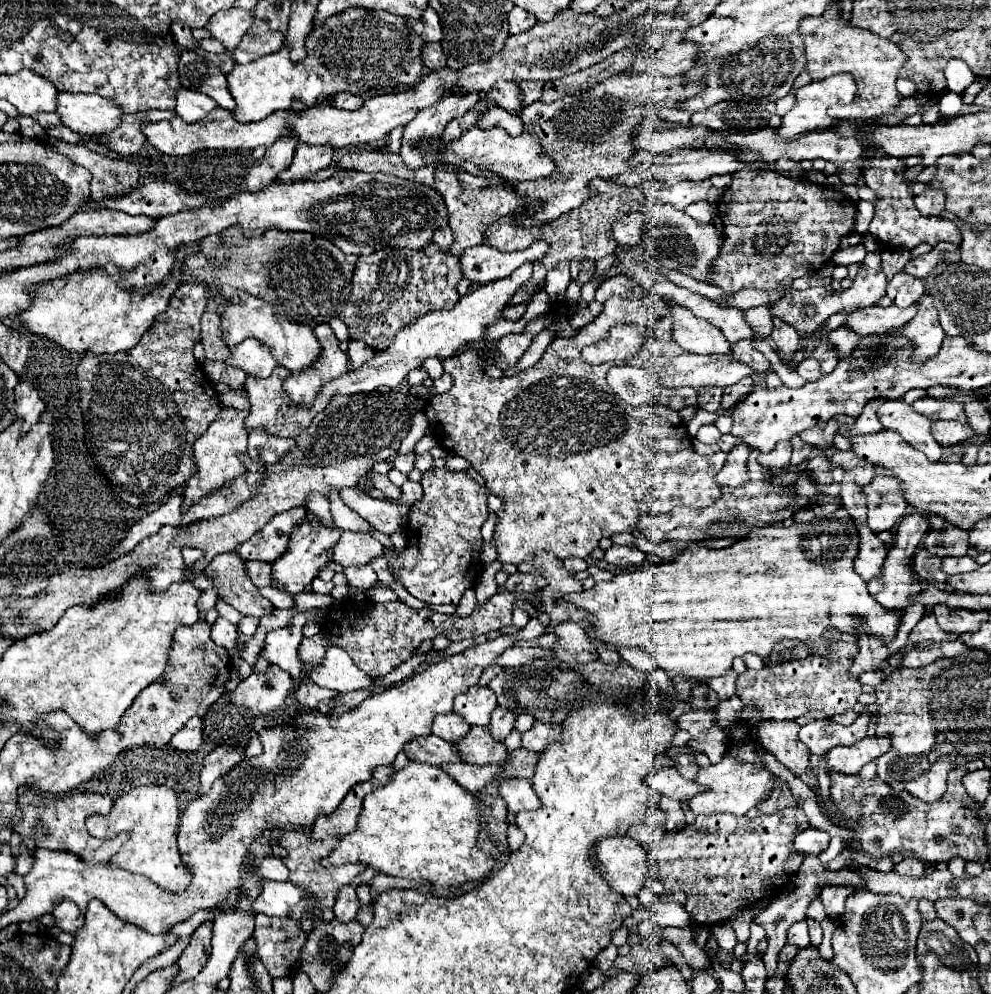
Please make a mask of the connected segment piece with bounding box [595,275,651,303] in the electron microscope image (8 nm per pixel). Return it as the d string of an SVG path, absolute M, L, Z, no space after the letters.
M617 275L617 277L611 277L607 281L601 283L601 287L597 289L595 293L595 301L603 303L607 297L611 295L625 295L625 297L641 297L641 295L651 295L647 289L639 287L639 285L633 285L629 277L625 275Z

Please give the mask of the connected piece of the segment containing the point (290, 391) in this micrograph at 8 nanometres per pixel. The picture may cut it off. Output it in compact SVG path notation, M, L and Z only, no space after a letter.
M321 323L313 329L313 333L323 347L319 361L307 371L291 373L291 377L285 381L285 393L289 401L301 407L313 405L325 383L347 373L347 355L339 349L339 339L331 327L327 323Z

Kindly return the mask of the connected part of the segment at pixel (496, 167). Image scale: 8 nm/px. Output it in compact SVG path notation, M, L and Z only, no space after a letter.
M471 127L469 131L463 133L461 139L455 139L449 145L443 145L439 141L437 145L437 159L447 159L451 163L465 163L467 173L477 173L481 175L479 169L489 169L493 173L499 173L501 177L509 181L535 181L535 179L545 179L551 173L555 173L555 163L543 153L543 147L539 145L539 139L535 139L533 133L523 131L517 137L511 137L505 129L491 127L491 129L479 129Z

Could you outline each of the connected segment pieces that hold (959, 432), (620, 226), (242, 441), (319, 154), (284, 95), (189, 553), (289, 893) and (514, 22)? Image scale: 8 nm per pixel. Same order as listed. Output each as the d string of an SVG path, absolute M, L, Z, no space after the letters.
M931 421L931 433L937 439L937 443L943 447L951 447L975 435L969 425L961 425L957 421Z
M629 213L621 221L613 225L613 237L619 245L637 245L641 243L643 229L645 229L645 215L643 213Z
M223 407L217 421L213 421L209 425L209 429L195 441L193 445L193 453L195 453L195 463L197 463L197 471L191 475L191 479L187 481L183 495L183 513L191 507L197 505L201 499L211 497L211 493L223 489L225 485L233 483L235 479L243 477L247 473L247 469L243 469L243 463L239 461L239 453L247 453L247 419L249 411L239 411L239 409L231 409L231 407Z
M297 145L293 163L279 173L277 181L297 181L305 179L305 175L315 175L331 165L333 147L309 147L309 145Z
M345 9L335 17L327 17L319 29L311 29L305 41L307 57L303 61L291 61L291 51L285 45L247 65L235 65L227 75L229 91L237 101L233 117L241 123L263 121L273 111L291 111L293 101L309 109L343 91L365 97L381 89L411 89L425 75L421 59L423 45L425 41L419 41L407 29L403 17L387 11Z
M185 547L181 549L181 555L183 555L183 563L185 563L185 571L191 571L191 567L205 557L205 553L201 549L195 549L195 547Z
M263 881L261 895L253 903L253 913L263 913L269 917L289 917L293 905L297 905L303 897L303 889L299 885L277 883L277 881Z
M513 7L513 11L509 13L509 33L527 31L527 27L533 27L535 23L537 23L537 17L519 7Z

